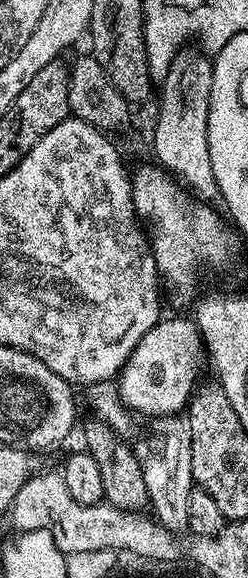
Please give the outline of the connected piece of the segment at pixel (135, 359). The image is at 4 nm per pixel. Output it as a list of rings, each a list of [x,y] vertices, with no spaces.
[[[162,318],[141,338],[139,345],[135,345],[119,372],[115,384],[121,402],[137,415],[176,416],[189,406],[194,388],[202,378],[201,366],[206,363],[205,343],[196,322],[192,318]]]

